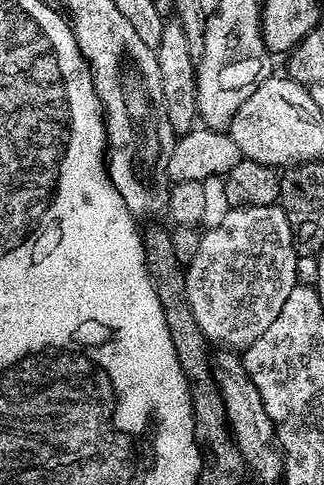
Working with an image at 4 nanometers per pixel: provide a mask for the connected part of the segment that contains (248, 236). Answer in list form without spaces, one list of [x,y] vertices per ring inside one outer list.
[[[280,203],[230,208],[227,218],[223,218],[223,222],[219,222],[219,226],[202,231],[199,250],[195,250],[195,258],[191,258],[191,262],[185,268],[185,293],[191,314],[195,314],[195,322],[199,322],[199,330],[203,330],[206,340],[229,350],[244,350],[249,347],[251,342],[255,342],[255,338],[259,338],[259,334],[263,334],[263,330],[267,330],[267,326],[271,326],[271,322],[275,322],[279,310],[283,310],[283,302],[287,302],[287,294],[291,294],[291,290],[297,287],[299,283],[297,260],[299,261],[299,253],[293,244],[293,231],[287,222],[287,214]]]

